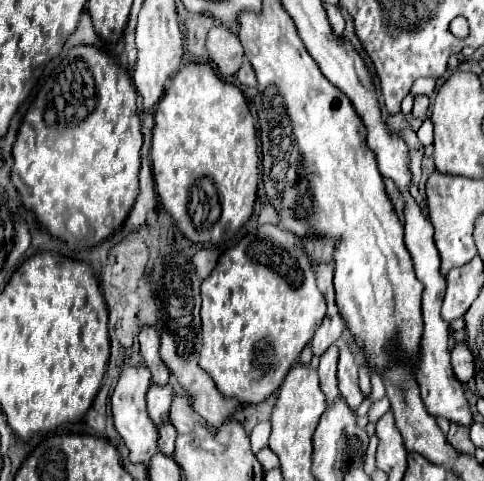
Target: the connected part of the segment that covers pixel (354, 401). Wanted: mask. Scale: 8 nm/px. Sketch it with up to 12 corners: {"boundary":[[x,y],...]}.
{"boundary":[[338,340],[340,394],[358,410],[364,394],[358,388],[358,362]]}

